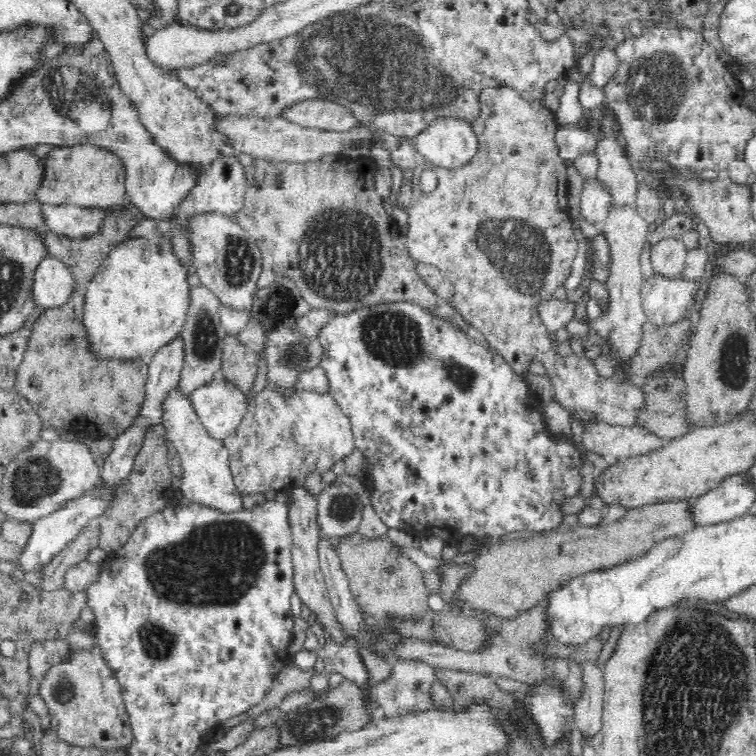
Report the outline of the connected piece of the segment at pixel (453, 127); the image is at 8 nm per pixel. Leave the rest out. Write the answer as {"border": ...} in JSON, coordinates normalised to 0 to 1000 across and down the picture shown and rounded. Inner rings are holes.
{"border":[[[574,155],[548,184],[550,198],[575,224],[614,217],[631,197],[620,160],[606,155]]]}

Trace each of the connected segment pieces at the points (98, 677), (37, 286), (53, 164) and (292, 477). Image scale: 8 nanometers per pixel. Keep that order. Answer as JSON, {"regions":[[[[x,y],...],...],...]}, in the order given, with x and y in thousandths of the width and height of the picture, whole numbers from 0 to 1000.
{"regions":[[[[126,849],[119,857],[93,857],[91,866],[53,897],[50,919],[62,937],[66,964],[85,983],[98,988],[127,991],[135,996],[167,995],[177,983],[172,946],[161,921],[153,888],[135,869]]],[[[61,336],[45,360],[41,392],[45,407],[61,410],[79,406],[90,399],[98,384],[98,370],[93,366],[93,356],[75,341]]],[[[104,190],[91,194],[71,194],[54,213],[56,235],[46,254],[45,265],[61,270],[95,270],[111,275],[134,278],[151,276],[168,266],[167,239],[171,237],[163,214],[156,205],[135,194],[135,192]]],[[[354,512],[327,532],[328,545],[317,563],[295,582],[303,598],[303,620],[308,639],[317,653],[337,656],[345,652],[353,657],[366,649],[386,649],[397,643],[405,626],[418,623],[421,627],[429,627],[439,620],[447,608],[463,603],[471,593],[463,554],[455,549],[434,520],[393,515],[390,524],[378,530],[370,525],[370,521]]]]}

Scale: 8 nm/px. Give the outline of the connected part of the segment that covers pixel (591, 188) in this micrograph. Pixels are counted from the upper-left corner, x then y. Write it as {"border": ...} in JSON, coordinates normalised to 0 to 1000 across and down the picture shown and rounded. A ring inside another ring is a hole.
{"border":[[[776,235],[771,241],[767,263],[767,280],[778,292],[794,296],[803,290],[810,255],[799,247],[794,237]]]}

